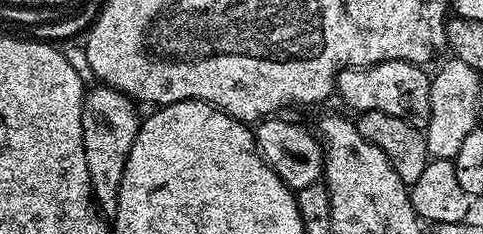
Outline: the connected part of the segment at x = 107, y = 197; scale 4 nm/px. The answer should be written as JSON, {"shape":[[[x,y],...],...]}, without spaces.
{"shape":[[[114,89],[102,90],[96,93],[95,99],[84,98],[83,144],[94,198],[100,208],[111,209],[119,201],[119,186],[125,173],[125,161],[129,157],[129,149],[133,149],[141,116],[130,98],[124,97]]]}

